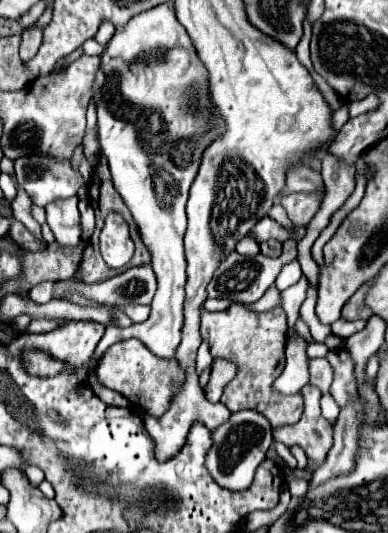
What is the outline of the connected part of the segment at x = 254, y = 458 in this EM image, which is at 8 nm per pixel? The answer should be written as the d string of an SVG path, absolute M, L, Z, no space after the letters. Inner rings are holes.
M238 411L230 419L212 431L214 445L206 455L206 469L212 479L228 491L246 491L252 481L258 465L266 459L266 451L272 445L272 427L258 411Z

